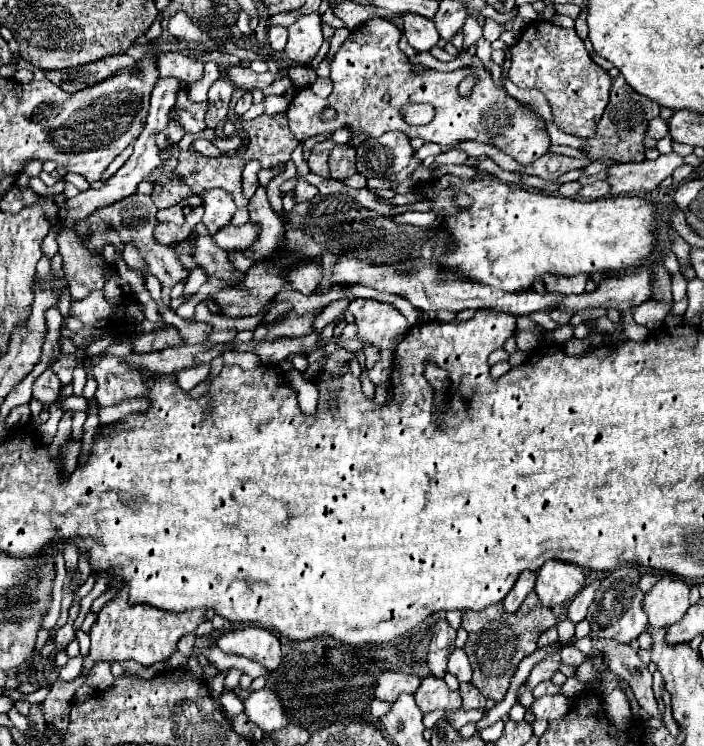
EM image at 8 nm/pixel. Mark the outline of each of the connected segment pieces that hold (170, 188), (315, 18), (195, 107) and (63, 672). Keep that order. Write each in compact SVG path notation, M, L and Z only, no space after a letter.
M176 180L166 186L154 186L154 192L152 192L152 200L158 206L158 210L170 208L174 204L184 204L184 198L188 196L190 196L190 188L182 186Z
M318 12L302 14L288 28L288 44L284 48L286 56L294 62L310 62L324 42L322 20Z
M180 88L178 98L176 98L176 120L180 122L180 126L186 132L202 132L206 130L206 122L204 122L204 114L206 114L206 104L190 104L184 108L184 88Z
M77 656L75 658L70 658L67 664L60 669L59 678L63 680L70 681L74 680L76 676L79 675L80 671L83 668L83 658L82 656Z

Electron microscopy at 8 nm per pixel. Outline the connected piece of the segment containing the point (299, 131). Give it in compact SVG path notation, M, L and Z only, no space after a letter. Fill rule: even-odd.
M372 18L364 26L354 30L332 60L332 94L328 98L318 98L312 88L306 86L292 98L288 110L288 126L296 140L304 142L318 134L336 132L338 128L348 128L352 132L350 138L358 138L362 134L368 138L378 138L390 130L402 130L410 138L420 136L426 142L436 142L442 146L452 146L462 140L492 142L522 166L532 164L548 152L550 138L542 130L540 116L508 96L504 90L498 90L488 70L476 70L468 66L454 72L424 70L416 74L414 64L398 48L400 38L402 32L384 18ZM468 76L474 76L476 84L468 96L460 96L458 86ZM386 92L392 98L388 104L382 102L382 96ZM406 104L432 104L434 120L426 126L408 126L402 116L402 108ZM324 106L332 106L338 112L336 120L320 120L320 112ZM354 118L358 120L358 124L354 124Z

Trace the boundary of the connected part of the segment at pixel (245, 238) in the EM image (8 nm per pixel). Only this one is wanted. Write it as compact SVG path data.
M246 222L244 226L224 226L220 232L214 234L216 244L224 250L232 250L232 248L250 248L260 234L260 226L254 222Z

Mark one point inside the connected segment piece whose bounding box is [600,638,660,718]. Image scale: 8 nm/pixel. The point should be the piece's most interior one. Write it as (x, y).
(623, 660)

